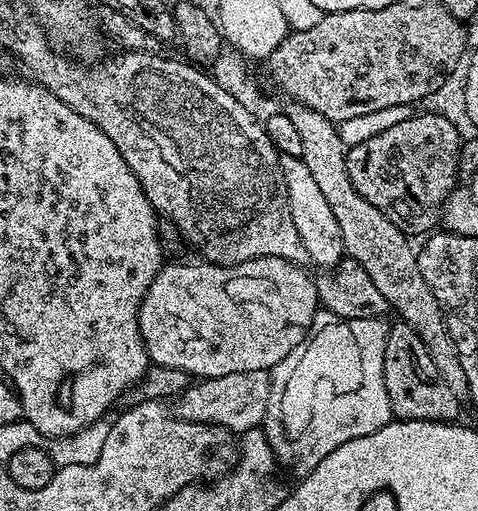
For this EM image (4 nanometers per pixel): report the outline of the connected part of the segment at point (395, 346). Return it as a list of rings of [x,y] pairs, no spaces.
[[[397,320],[388,325],[386,335],[386,351],[384,352],[384,378],[386,379],[386,395],[390,395],[390,407],[393,418],[402,421],[451,421],[455,422],[460,413],[461,398],[446,387],[442,375],[438,375],[438,367],[434,367],[434,359],[430,359],[430,351],[426,351],[426,343],[418,339],[418,331],[405,321]]]

